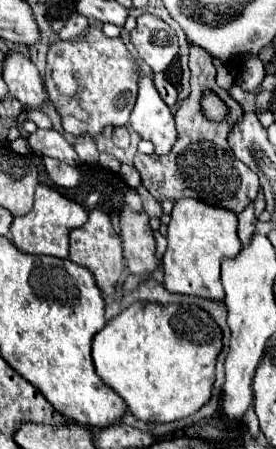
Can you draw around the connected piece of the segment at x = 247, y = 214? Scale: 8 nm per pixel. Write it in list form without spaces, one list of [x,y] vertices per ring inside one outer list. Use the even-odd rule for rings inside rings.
[[[248,205],[242,215],[238,215],[238,237],[242,241],[242,247],[250,245],[250,239],[254,235],[254,225],[256,225],[256,217],[254,217],[254,207]]]

